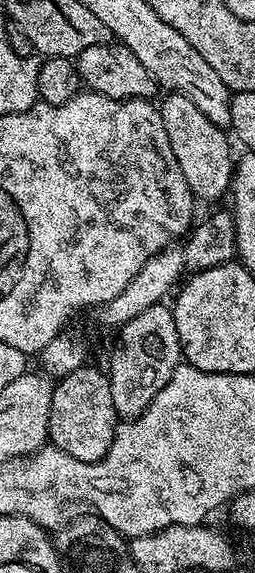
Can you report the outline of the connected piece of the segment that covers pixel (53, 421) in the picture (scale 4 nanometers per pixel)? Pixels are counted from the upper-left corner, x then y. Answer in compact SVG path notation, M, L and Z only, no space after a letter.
M85 364L68 372L68 376L57 379L54 382L54 391L52 392L52 404L50 405L50 436L49 441L68 456L76 456L76 460L85 462L95 462L100 460L112 448L114 439L114 428L118 425L120 419L118 413L114 411L112 404L112 388L110 380L105 369L97 370L93 364Z

